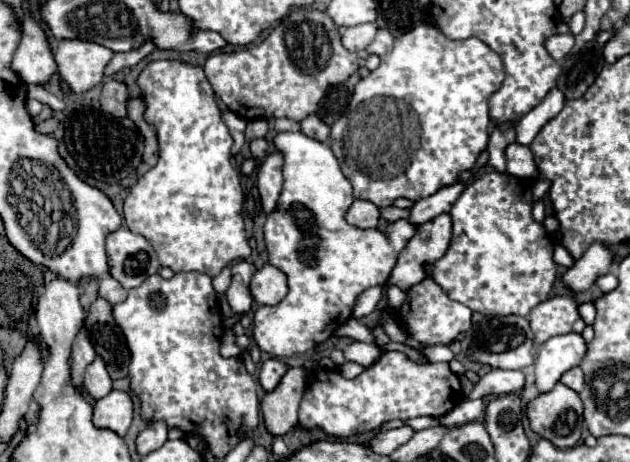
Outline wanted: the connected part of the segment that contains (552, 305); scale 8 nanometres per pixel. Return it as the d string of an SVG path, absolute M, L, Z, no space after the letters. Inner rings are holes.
M555 295L529 313L535 347L541 347L549 337L571 333L573 323L579 319L579 303L573 295Z

